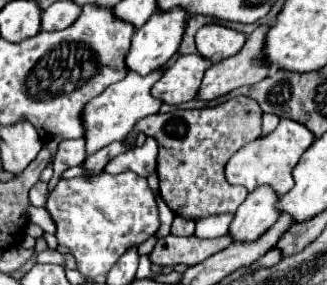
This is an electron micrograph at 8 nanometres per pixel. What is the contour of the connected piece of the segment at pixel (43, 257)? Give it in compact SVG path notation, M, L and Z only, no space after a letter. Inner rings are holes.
M47 247L45 251L37 253L37 263L59 263L59 265L63 265L63 255L57 249Z

